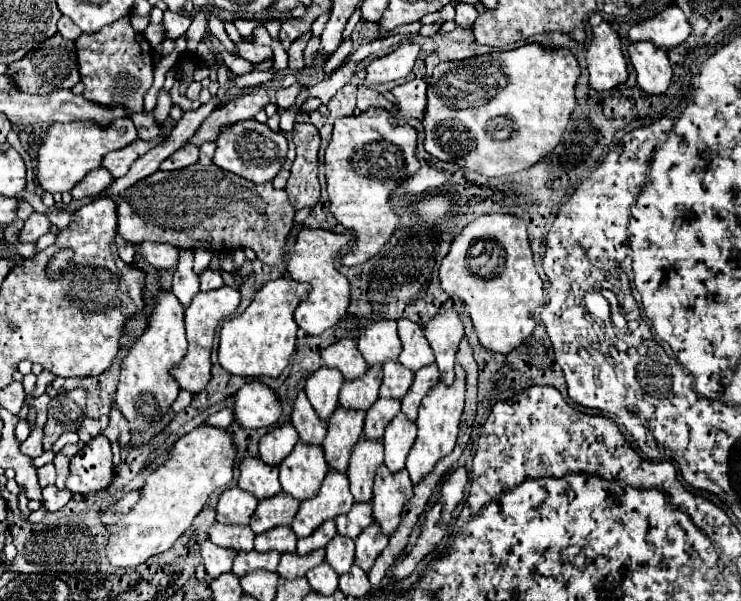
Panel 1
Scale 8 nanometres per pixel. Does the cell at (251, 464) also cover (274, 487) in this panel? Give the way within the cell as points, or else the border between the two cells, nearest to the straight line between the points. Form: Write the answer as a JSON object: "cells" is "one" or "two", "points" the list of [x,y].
{"cells":"one","points":[[264,474]]}

